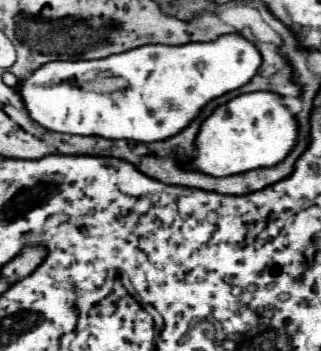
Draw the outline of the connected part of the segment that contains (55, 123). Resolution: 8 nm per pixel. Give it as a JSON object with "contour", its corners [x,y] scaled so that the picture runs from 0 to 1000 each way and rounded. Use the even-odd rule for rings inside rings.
{"contour":[[[707,97],[657,120],[433,131],[308,177],[340,188],[358,217],[396,222],[408,251],[340,274],[265,256],[252,234],[277,228],[277,177],[171,171],[65,234],[65,274],[97,336],[153,370],[209,382],[321,387],[346,399],[389,393],[421,405],[520,399],[576,370],[657,285],[782,234],[813,188],[813,148],[751,97]]]}

